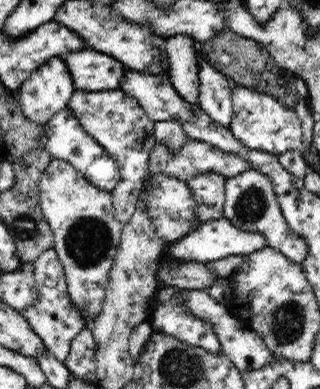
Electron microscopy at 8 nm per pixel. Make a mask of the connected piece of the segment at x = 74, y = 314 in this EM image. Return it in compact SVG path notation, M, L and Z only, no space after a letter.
M49 248L43 253L34 263L35 288L37 288L38 295L32 306L23 309L20 313L25 317L36 335L43 340L47 350L51 351L57 359L63 361L69 356L69 350L71 350L74 339L89 327L85 321L85 313L81 309L77 309L69 297L64 267L59 261L56 251Z

